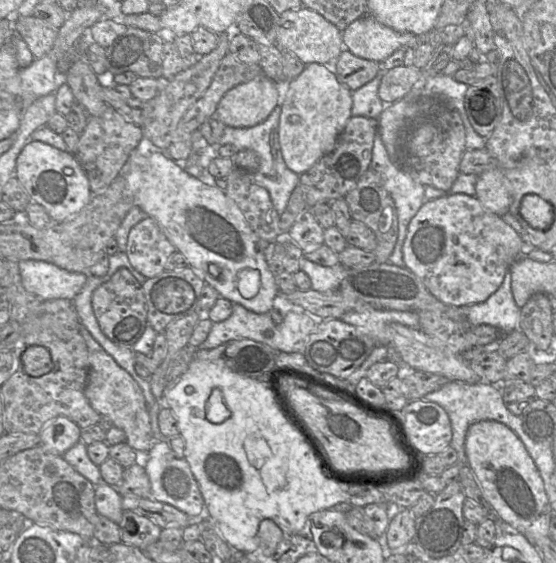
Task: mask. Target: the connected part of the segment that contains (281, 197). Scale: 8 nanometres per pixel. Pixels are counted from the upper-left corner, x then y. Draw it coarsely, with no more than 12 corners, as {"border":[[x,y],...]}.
{"border":[[281,106],[248,128],[226,126],[220,145],[258,153],[253,180],[279,215],[300,175],[288,168],[278,133]]}

